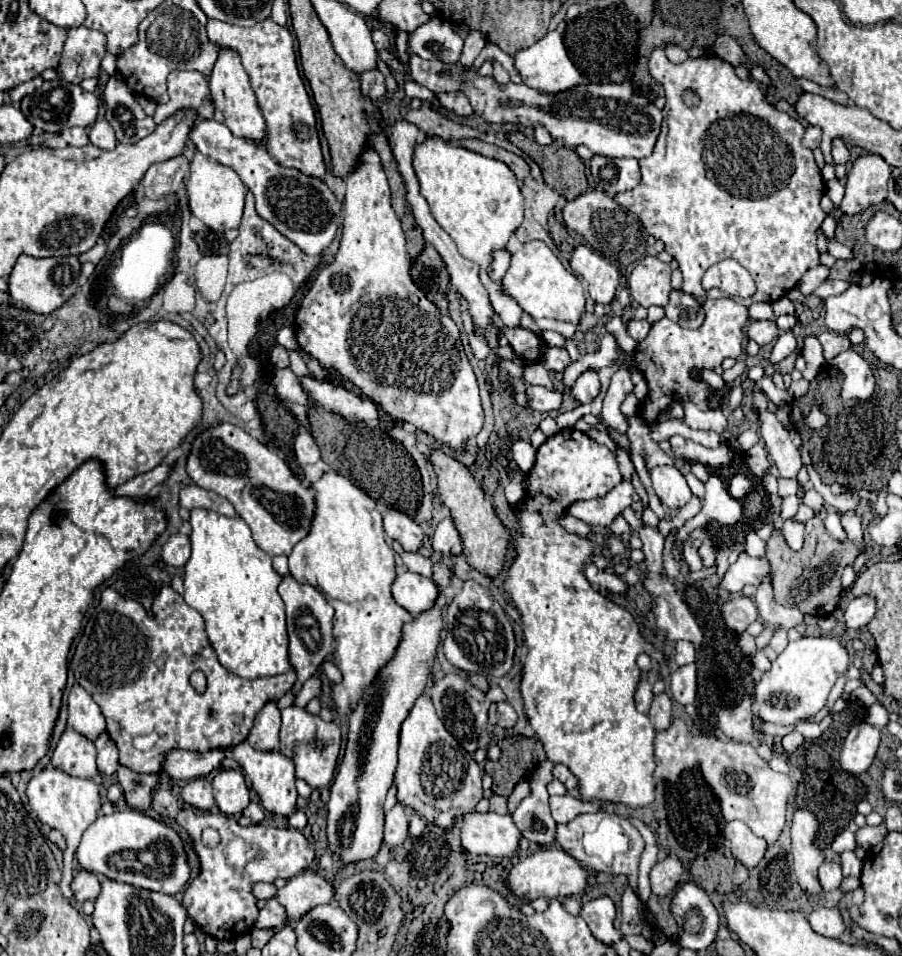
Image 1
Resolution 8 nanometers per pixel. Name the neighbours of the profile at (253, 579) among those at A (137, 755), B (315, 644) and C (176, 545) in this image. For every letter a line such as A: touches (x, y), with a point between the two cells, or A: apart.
A: touches (216, 653)
B: touches (285, 622)
C: touches (190, 551)

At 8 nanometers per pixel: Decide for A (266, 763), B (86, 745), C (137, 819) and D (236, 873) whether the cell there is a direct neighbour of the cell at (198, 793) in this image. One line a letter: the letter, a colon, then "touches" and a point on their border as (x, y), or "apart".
A: apart
B: apart
C: apart
D: touches (196, 808)

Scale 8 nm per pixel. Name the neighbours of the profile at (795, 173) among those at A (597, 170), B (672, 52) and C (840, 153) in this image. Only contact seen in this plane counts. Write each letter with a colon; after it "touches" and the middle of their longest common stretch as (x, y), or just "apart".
A: touches (636, 185)
B: touches (670, 59)
C: apart

